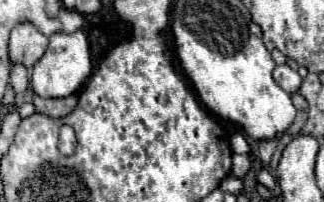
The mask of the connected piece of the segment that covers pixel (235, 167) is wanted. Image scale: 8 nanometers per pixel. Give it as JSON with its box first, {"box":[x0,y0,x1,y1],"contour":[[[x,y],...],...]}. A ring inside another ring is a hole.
{"box":[231,154,251,177],"contour":[[[233,154],[231,173],[235,177],[245,177],[251,167],[251,162],[246,155]]]}

